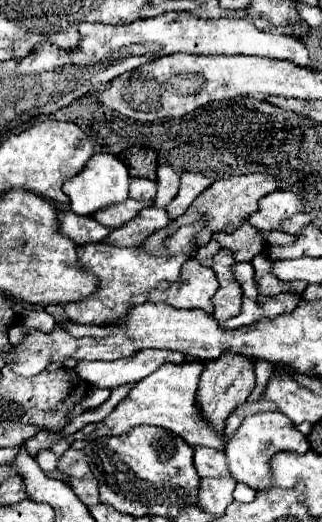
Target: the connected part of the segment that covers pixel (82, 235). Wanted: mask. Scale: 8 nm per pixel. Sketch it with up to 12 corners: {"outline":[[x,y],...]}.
{"outline":[[59,211],[59,231],[73,243],[101,243],[109,229],[93,217]]}

